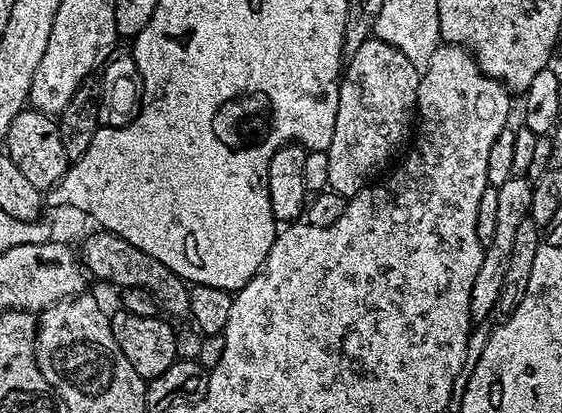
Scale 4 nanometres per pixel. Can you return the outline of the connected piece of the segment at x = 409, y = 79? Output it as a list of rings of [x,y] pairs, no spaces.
[[[374,36],[350,54],[339,79],[337,120],[333,140],[326,150],[330,189],[344,196],[353,195],[364,189],[374,179],[371,177],[390,160],[395,146],[402,144],[407,129],[410,126],[412,129],[420,77],[419,69],[409,64],[397,48]]]

